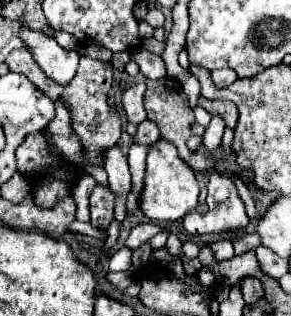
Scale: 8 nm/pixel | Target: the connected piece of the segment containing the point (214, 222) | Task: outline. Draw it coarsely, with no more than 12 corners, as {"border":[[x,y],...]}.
{"border":[[211,171],[209,211],[185,215],[187,233],[223,235],[249,223],[225,171]]}

